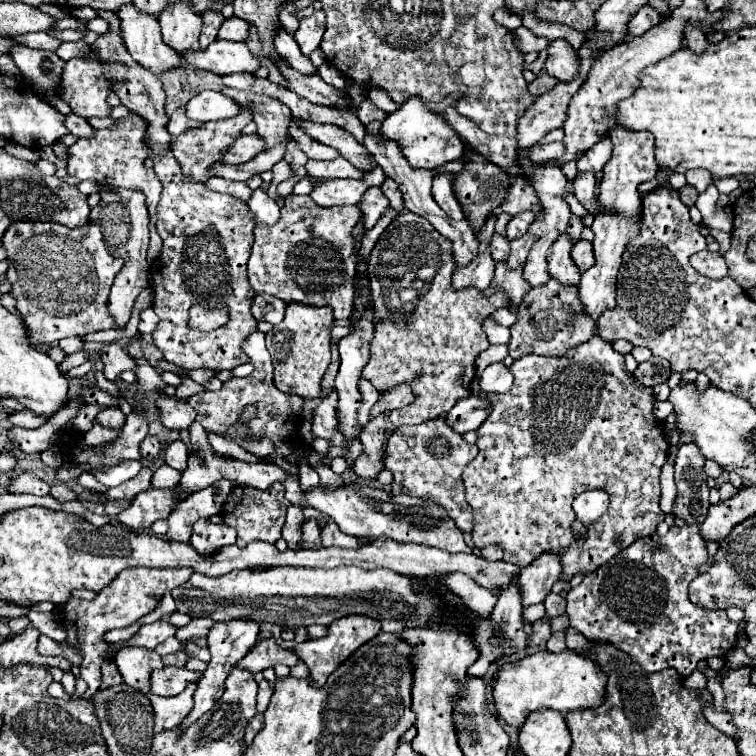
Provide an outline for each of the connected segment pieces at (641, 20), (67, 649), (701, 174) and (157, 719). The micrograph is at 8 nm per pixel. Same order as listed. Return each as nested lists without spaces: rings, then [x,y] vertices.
[[[642,6],[638,10],[638,14],[634,14],[632,20],[628,22],[628,34],[630,36],[642,36],[644,32],[648,32],[652,26],[660,24],[662,20],[664,18],[656,10],[652,10],[650,6]]]
[[[48,636],[39,638],[37,645],[38,654],[42,656],[61,656],[70,661],[71,664],[79,666],[82,656],[79,650],[69,646],[65,642],[58,643],[50,640]]]
[[[688,170],[686,172],[686,182],[690,186],[694,186],[698,192],[704,192],[712,184],[712,178],[710,178],[708,170]]]
[[[190,684],[178,696],[168,696],[168,698],[150,696],[152,710],[154,710],[154,734],[180,726],[180,722],[192,710],[192,694],[194,694],[194,690],[196,690],[196,686]]]

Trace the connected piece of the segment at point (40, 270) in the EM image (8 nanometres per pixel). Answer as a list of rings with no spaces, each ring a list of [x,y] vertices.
[[[12,222],[2,238],[2,244],[8,250],[10,268],[6,276],[12,284],[12,296],[18,300],[16,310],[26,322],[34,342],[50,346],[66,336],[116,330],[116,322],[112,322],[112,316],[108,314],[108,292],[124,262],[108,252],[104,236],[94,222],[86,222],[76,228],[60,226],[58,222]]]

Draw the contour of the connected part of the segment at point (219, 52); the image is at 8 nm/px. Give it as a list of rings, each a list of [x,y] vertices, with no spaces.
[[[214,40],[206,50],[188,52],[184,60],[194,68],[210,70],[214,74],[236,74],[236,72],[252,74],[260,68],[260,60],[248,50],[244,42],[228,40]]]

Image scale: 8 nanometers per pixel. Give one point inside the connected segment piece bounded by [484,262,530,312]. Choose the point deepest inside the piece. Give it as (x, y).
(510, 282)

